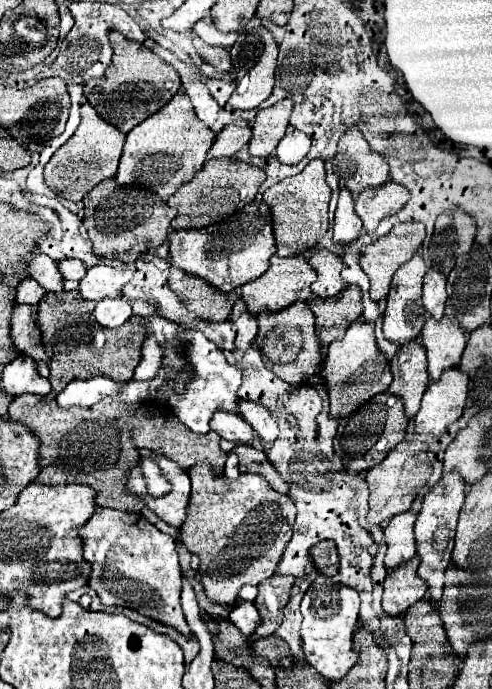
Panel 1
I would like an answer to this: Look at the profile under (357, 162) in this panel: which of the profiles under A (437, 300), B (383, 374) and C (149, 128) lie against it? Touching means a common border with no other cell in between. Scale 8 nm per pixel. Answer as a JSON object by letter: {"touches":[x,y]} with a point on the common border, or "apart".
{"A":"apart","B":"apart","C":"apart"}

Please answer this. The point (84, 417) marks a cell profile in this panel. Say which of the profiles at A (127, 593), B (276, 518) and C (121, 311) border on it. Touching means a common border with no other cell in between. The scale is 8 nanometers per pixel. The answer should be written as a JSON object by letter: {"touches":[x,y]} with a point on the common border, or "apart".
{"A":{"touches":[120,510]},"B":{"touches":[207,461]},"C":"apart"}

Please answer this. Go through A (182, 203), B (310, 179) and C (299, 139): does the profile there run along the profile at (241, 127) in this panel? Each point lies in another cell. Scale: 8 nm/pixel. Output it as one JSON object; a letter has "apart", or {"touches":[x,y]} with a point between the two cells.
{"A":{"touches":[221,156]},"B":"apart","C":"apart"}

